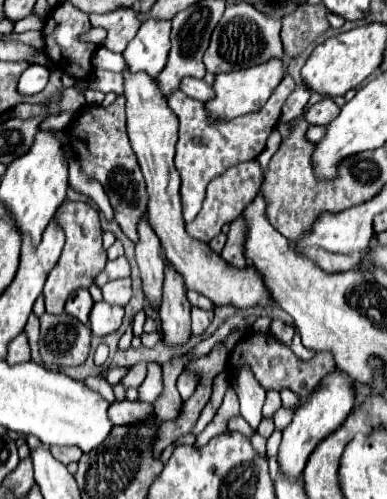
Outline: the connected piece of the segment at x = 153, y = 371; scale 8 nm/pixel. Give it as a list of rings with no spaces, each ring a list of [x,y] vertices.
[[[149,362],[147,364],[147,378],[137,388],[139,400],[153,404],[157,400],[157,396],[161,394],[161,390],[163,390],[163,384],[161,384],[161,366],[155,364],[155,362]]]

